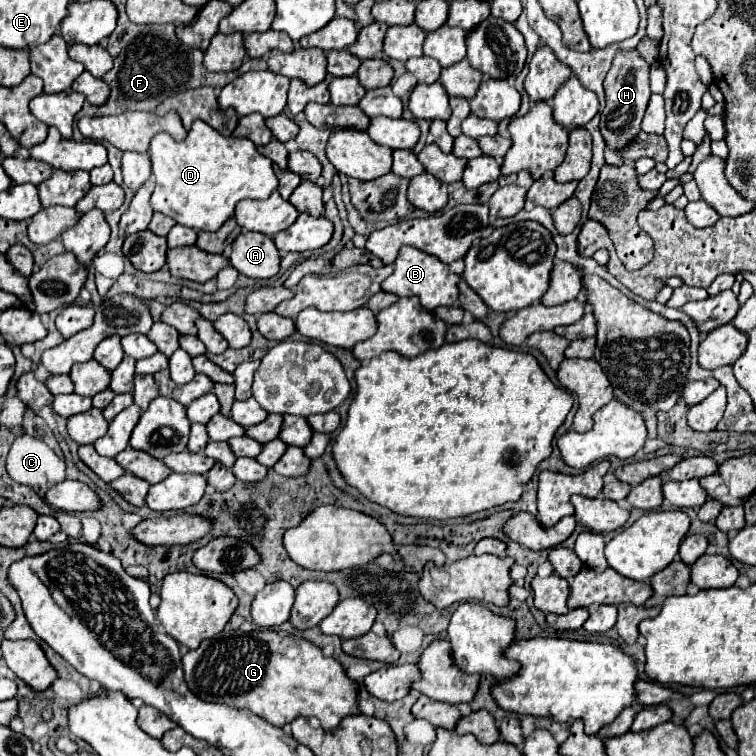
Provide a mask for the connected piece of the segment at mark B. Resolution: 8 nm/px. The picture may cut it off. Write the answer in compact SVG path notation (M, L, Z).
M402 246L396 260L394 272L382 282L382 290L396 296L418 296L420 306L426 310L434 310L438 306L454 306L458 304L458 280L460 276L452 274L446 264L442 264L436 256L414 250L412 246Z

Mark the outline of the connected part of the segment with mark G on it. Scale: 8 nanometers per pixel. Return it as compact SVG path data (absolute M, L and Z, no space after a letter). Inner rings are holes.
M224 630L222 634L204 640L196 650L184 654L182 664L184 664L186 684L198 698L206 702L250 708L254 714L258 714L272 726L290 724L298 716L306 716L306 718L316 716L324 730L332 730L342 722L342 718L358 714L356 708L358 684L346 678L344 668L338 660L324 656L316 644L302 638L280 636L278 632L270 632L270 630L254 630L254 632Z

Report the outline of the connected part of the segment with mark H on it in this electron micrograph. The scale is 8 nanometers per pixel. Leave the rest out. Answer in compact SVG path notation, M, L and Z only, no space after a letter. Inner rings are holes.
M620 52L616 54L612 68L604 80L604 92L606 92L606 106L600 114L600 134L606 140L606 146L620 152L636 138L640 132L640 122L644 118L648 100L650 100L650 84L648 84L648 72L650 66L646 60L636 52Z

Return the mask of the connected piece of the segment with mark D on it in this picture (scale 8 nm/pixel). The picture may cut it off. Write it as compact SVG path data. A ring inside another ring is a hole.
M196 120L192 124L188 136L182 142L176 142L170 134L164 134L164 132L156 134L150 142L148 154L152 160L152 172L156 178L152 208L156 212L162 212L164 216L174 218L178 224L194 228L198 232L220 228L234 214L234 206L240 200L246 200L246 198L266 200L278 186L270 158L264 158L262 154L258 154L256 146L248 138L222 136L202 120Z

